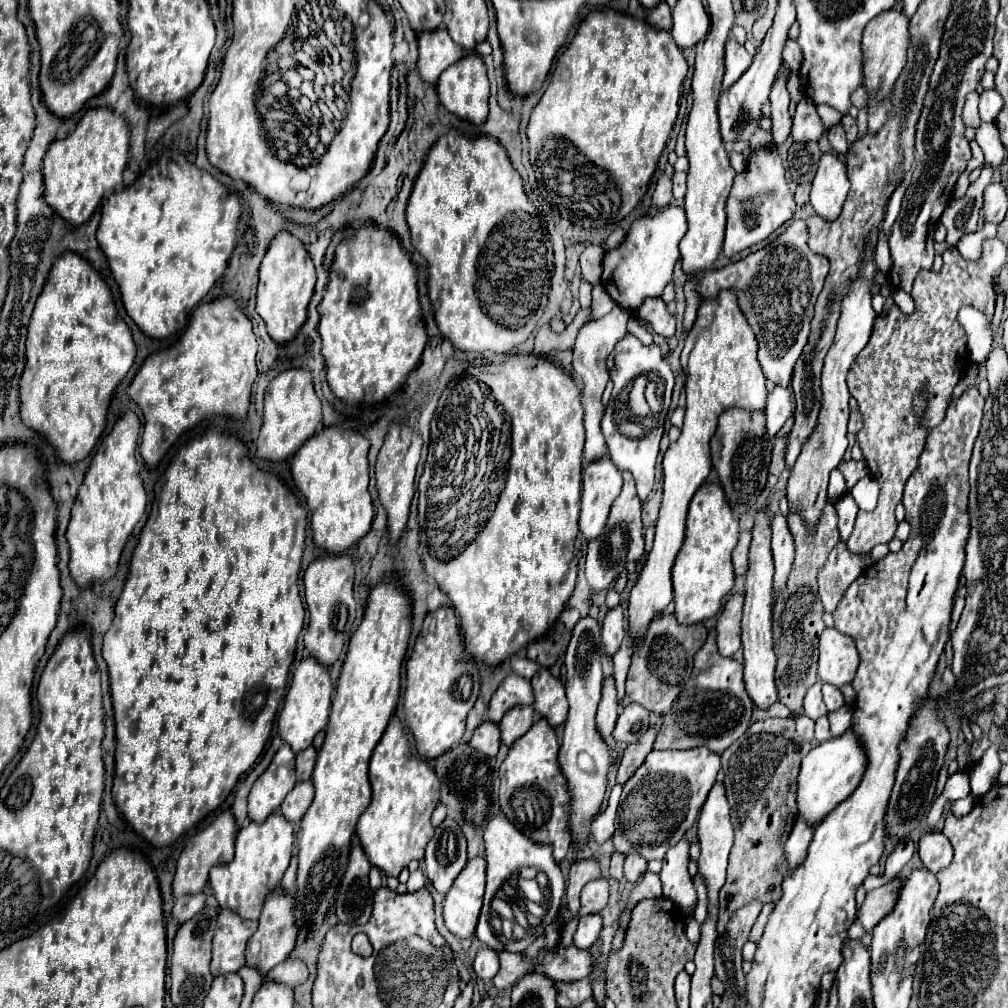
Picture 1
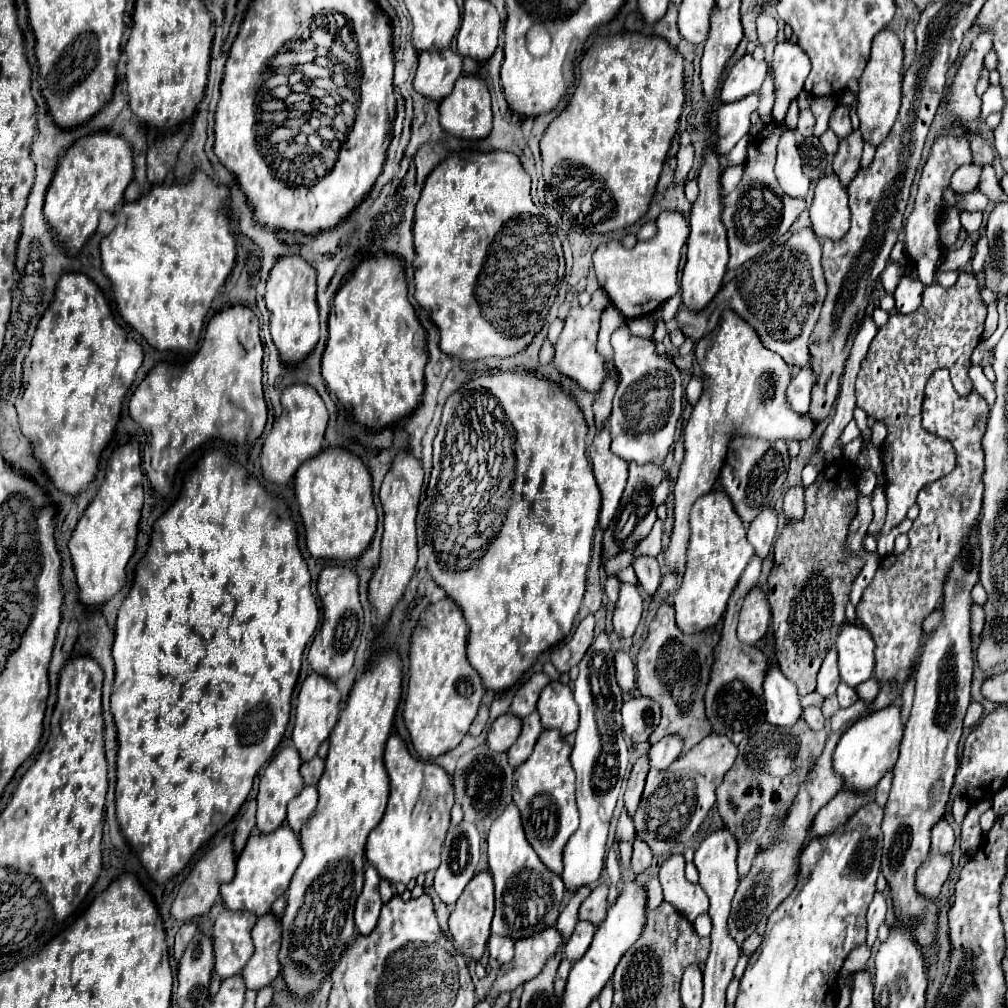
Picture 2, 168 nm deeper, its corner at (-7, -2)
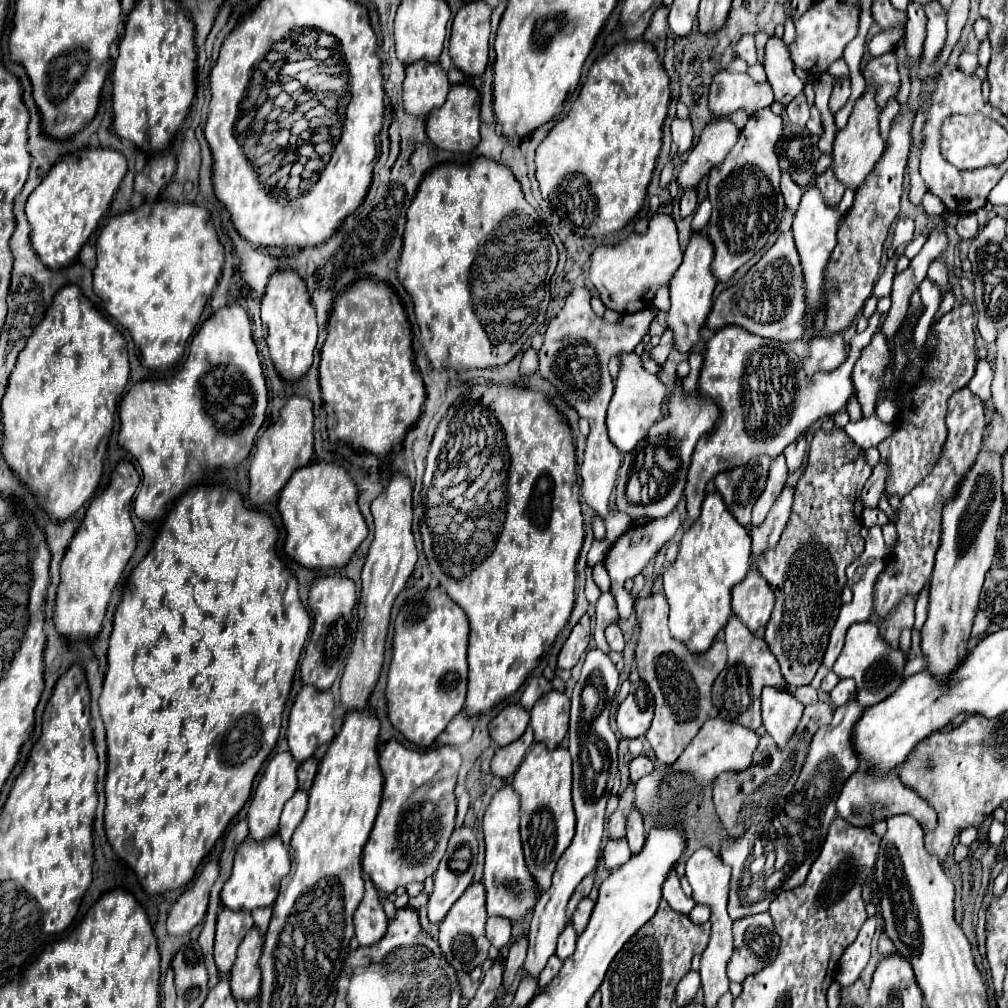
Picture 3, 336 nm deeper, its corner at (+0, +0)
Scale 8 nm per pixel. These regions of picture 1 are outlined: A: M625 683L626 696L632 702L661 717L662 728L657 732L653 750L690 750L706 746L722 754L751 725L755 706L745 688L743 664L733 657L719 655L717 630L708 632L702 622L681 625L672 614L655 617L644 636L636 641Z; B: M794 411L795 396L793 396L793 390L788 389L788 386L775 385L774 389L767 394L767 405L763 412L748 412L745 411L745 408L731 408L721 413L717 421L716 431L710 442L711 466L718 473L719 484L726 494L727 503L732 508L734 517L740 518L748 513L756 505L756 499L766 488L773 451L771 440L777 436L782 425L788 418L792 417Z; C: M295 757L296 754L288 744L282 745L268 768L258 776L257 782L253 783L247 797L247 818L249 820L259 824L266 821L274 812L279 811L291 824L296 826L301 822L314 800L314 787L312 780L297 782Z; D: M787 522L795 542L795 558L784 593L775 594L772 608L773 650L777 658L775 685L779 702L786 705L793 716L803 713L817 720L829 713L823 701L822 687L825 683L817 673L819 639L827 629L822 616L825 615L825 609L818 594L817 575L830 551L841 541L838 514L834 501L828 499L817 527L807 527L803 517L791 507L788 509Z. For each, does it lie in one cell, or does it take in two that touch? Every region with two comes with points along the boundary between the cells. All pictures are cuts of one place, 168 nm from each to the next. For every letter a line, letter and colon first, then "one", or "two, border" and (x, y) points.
A: two, border (709, 632), (693, 657), (691, 675), (680, 694), (671, 709), (660, 716)
B: two, border (763, 412), (766, 434), (770, 440)
C: two, border (296, 781), (281, 801), (278, 810)
D: two, border (818, 677), (805, 692), (802, 700), (802, 712)

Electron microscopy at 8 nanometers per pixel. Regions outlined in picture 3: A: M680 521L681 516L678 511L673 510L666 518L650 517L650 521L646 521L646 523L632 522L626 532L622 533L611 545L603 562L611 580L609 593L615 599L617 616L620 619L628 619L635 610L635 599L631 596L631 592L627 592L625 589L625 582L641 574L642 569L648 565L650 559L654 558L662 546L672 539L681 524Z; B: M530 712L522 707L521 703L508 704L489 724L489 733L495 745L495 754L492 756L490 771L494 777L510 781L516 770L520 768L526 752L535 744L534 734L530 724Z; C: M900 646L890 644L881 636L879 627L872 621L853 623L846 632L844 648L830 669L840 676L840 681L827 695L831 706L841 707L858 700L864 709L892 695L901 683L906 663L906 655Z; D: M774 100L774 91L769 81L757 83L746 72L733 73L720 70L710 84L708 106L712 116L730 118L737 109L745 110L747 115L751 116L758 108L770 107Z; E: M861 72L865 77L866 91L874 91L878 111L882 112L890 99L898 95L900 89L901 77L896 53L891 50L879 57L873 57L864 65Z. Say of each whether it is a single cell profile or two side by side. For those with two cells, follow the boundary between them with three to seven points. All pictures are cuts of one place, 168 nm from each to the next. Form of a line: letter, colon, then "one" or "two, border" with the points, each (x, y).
A: one
B: two, border (528, 725), (519, 737), (507, 744), (496, 747)
C: two, border (840, 678), (850, 677), (853, 680), (856, 698)
D: one
E: one

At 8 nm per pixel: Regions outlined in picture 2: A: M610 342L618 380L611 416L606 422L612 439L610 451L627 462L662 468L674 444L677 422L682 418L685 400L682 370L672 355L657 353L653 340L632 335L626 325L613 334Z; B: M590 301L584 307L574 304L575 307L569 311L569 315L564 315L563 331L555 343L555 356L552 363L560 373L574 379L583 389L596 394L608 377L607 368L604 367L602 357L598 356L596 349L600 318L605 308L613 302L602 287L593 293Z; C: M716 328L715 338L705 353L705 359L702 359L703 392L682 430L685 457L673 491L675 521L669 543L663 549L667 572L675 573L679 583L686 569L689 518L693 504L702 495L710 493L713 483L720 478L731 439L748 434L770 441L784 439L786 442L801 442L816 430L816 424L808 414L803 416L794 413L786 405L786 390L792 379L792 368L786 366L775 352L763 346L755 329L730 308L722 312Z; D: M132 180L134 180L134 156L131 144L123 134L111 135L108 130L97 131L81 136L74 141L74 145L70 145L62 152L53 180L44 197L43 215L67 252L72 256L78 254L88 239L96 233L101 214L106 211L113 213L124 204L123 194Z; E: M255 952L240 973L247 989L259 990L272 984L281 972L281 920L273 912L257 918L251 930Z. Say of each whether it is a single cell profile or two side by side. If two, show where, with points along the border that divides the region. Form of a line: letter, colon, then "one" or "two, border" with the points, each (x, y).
A: one
B: one
C: one
D: one
E: one

